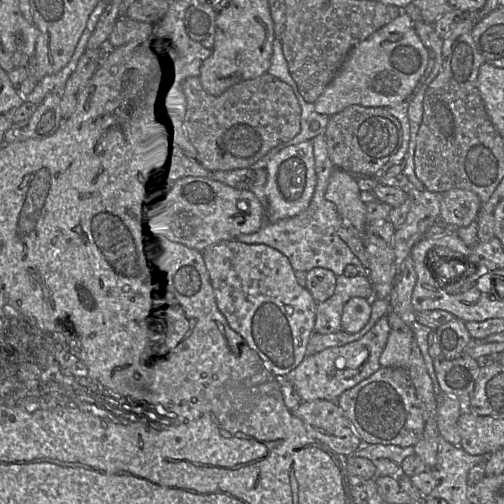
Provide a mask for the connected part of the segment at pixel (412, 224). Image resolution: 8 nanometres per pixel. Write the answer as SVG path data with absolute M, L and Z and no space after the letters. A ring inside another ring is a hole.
M426 189L408 191L411 207L404 223L396 229L393 236L396 273L413 245L430 233L432 226L439 222L441 194Z

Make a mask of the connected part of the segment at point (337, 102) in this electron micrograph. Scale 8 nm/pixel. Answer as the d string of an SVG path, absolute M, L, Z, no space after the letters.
M408 14L400 16L357 44L323 93L314 102L320 115L332 116L351 105L388 107L401 103L413 91L429 61L428 50Z

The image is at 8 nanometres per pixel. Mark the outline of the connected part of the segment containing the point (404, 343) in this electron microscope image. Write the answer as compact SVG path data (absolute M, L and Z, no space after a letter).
M392 329L379 359L380 365L382 367L400 367L408 370L413 340L413 331Z

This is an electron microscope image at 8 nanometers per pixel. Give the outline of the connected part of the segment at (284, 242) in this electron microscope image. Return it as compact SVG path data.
M323 132L312 140L317 182L307 209L297 216L275 223L263 219L263 225L257 232L241 234L236 238L236 241L245 244L264 244L276 249L288 258L295 272L303 271L307 273L313 268L324 268L331 270L336 276L339 276L344 274L345 267L348 264L352 264L357 268L358 274L370 279L369 268L362 265L361 261L339 237L337 231L341 226L342 218L336 206L324 196L330 175L335 168L329 158L324 135Z

